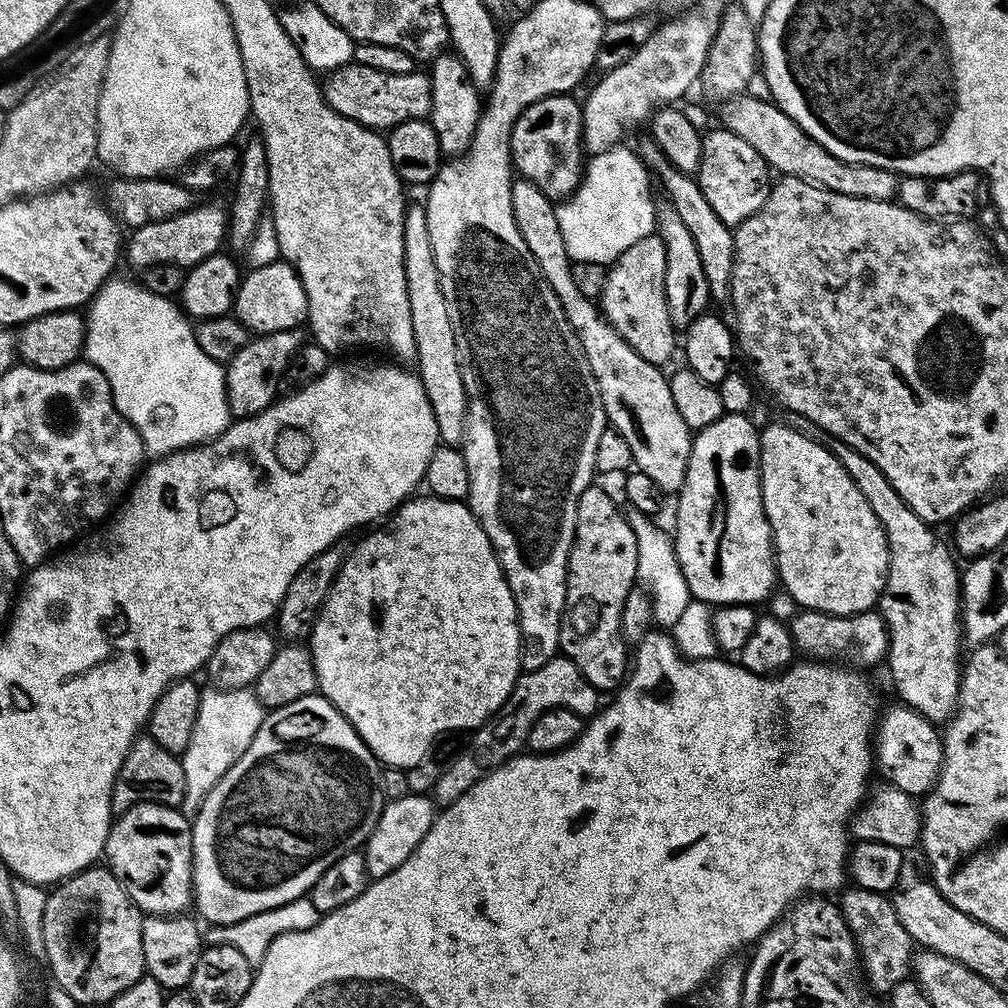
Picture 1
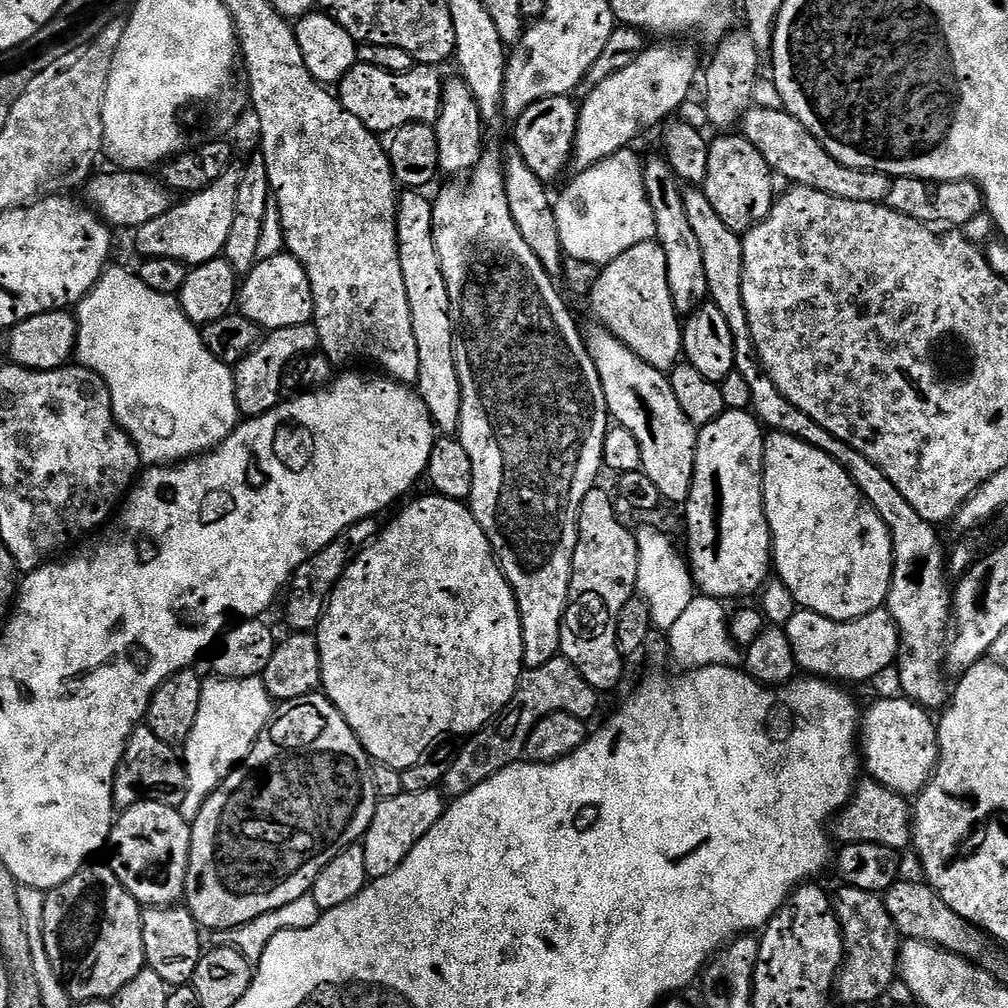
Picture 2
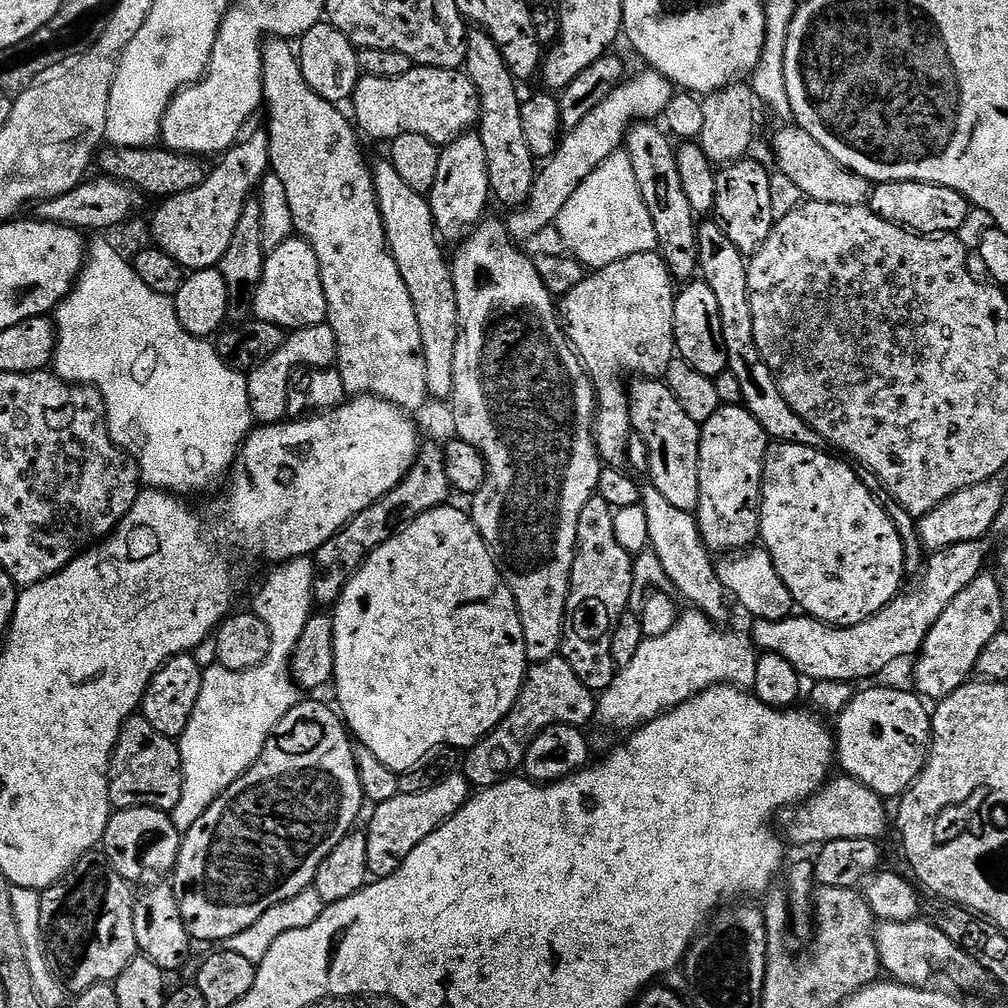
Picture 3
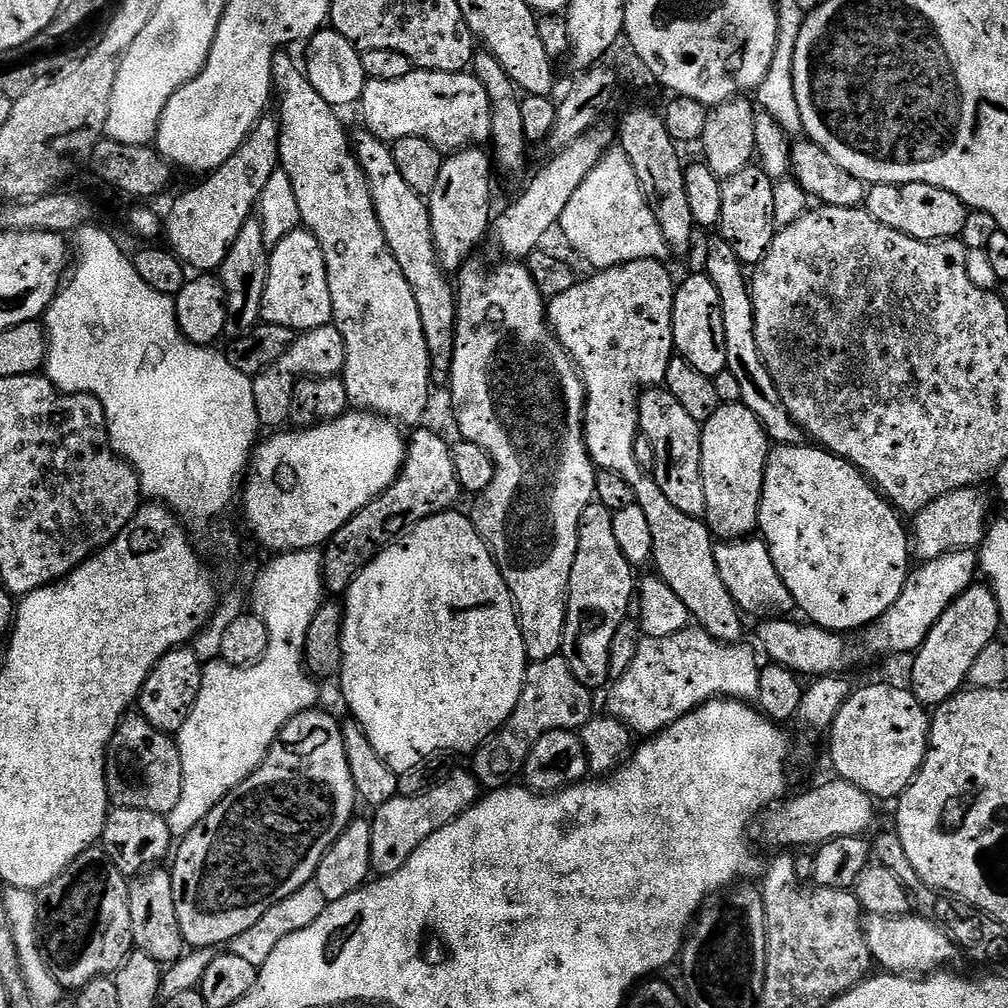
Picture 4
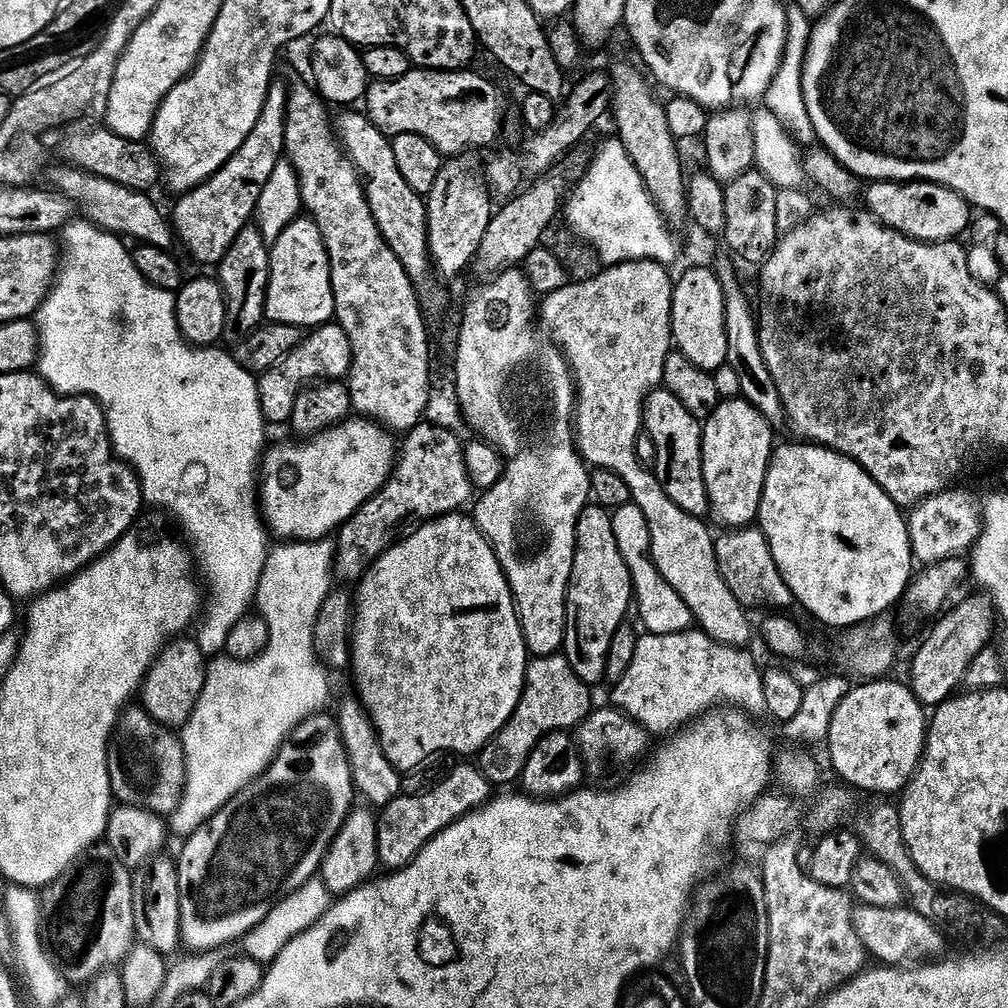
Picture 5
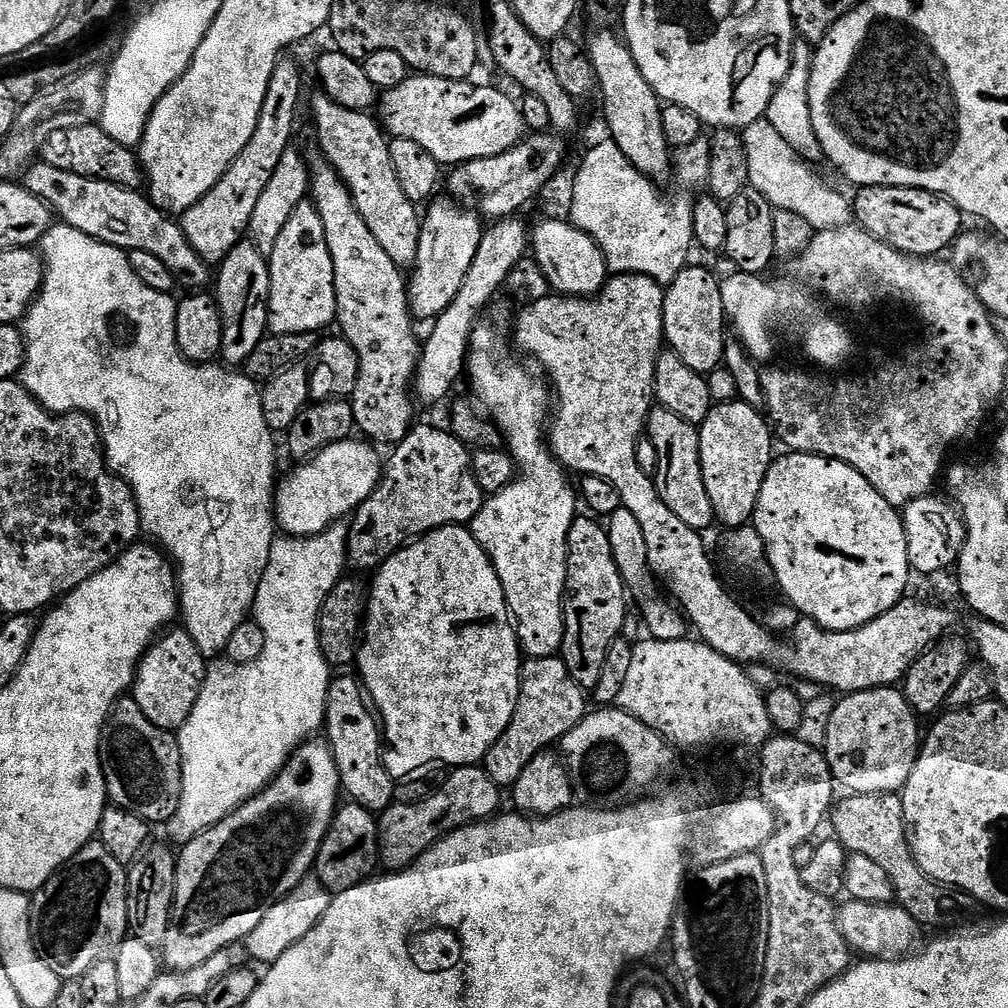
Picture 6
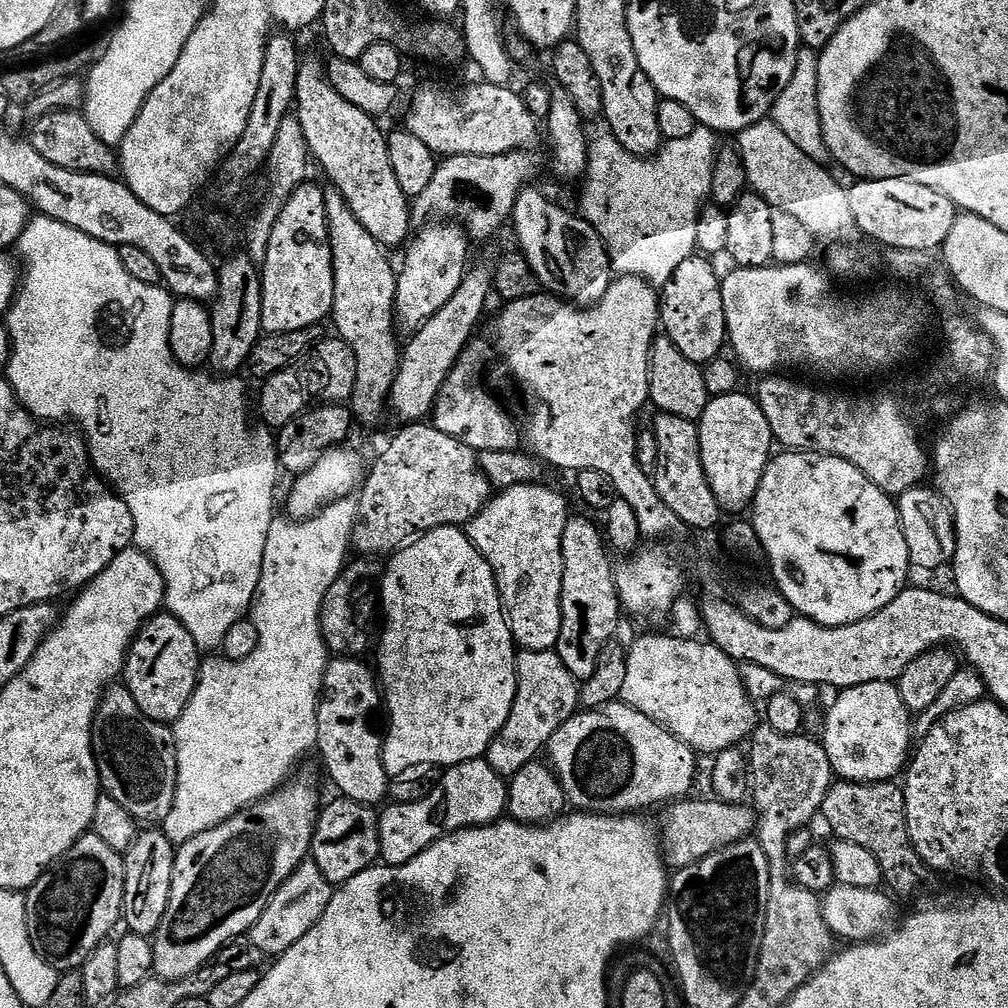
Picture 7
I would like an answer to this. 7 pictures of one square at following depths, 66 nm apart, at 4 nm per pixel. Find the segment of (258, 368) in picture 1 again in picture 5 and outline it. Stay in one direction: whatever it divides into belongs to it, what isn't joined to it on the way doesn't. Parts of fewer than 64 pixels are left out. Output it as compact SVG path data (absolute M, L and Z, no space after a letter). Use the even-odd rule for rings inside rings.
M329 322L320 325L311 334L305 335L303 342L276 368L271 368L269 372L263 373L259 377L260 406L265 421L269 425L287 425L292 418L294 402L300 396L305 385L309 382L319 381L321 378L331 378L336 382L343 381L351 369L352 347L339 324ZM319 376L324 377L319 378ZM307 380L312 381L307 382Z

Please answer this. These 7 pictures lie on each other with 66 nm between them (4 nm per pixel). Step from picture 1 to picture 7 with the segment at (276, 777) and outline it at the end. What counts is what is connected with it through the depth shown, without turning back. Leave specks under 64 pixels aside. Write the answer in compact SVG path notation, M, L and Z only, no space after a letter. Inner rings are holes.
M285 783L267 799L243 809L217 828L206 830L176 848L170 902L156 935L151 937L152 967L159 979L174 981L186 978L197 972L221 948L243 937L254 922L258 922L262 910L266 910L270 898L284 885L286 878L290 878L298 865L309 859L312 835L316 833L316 822L322 811L322 799L310 785L292 783Z

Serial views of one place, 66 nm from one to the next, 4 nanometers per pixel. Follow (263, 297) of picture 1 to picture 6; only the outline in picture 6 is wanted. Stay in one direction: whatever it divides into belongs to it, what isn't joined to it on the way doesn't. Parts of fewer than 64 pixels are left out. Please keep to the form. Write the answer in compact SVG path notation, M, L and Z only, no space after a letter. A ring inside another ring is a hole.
M311 202L299 204L294 214L290 214L290 220L286 222L286 226L282 226L282 234L278 234L278 242L274 242L274 250L270 253L268 260L268 273L270 274L268 332L273 337L320 332L328 323L336 320L334 262L330 258L326 230L322 226L322 218L315 204Z

